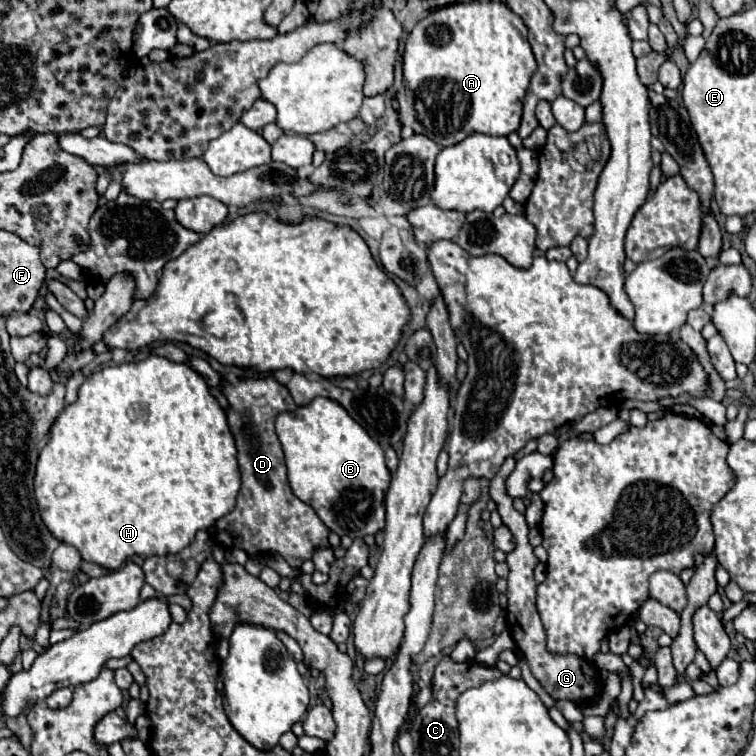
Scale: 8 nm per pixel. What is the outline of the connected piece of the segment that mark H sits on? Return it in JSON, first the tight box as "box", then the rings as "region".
{"box":[35,355,241,569],"region":[[[153,355],[139,363],[105,367],[103,371],[97,371],[85,379],[85,383],[79,387],[77,401],[67,405],[53,421],[49,429],[49,441],[39,453],[37,471],[35,471],[35,499],[39,505],[41,519],[47,525],[47,529],[53,533],[53,537],[57,537],[61,543],[77,547],[85,561],[93,561],[105,569],[119,569],[125,563],[125,559],[133,555],[143,555],[143,557],[175,555],[193,541],[197,531],[209,529],[217,519],[225,517],[225,513],[231,513],[235,505],[235,497],[241,487],[241,475],[239,475],[235,455],[237,455],[235,441],[229,433],[225,411],[209,393],[205,379],[185,363],[171,363],[163,357]]]}

